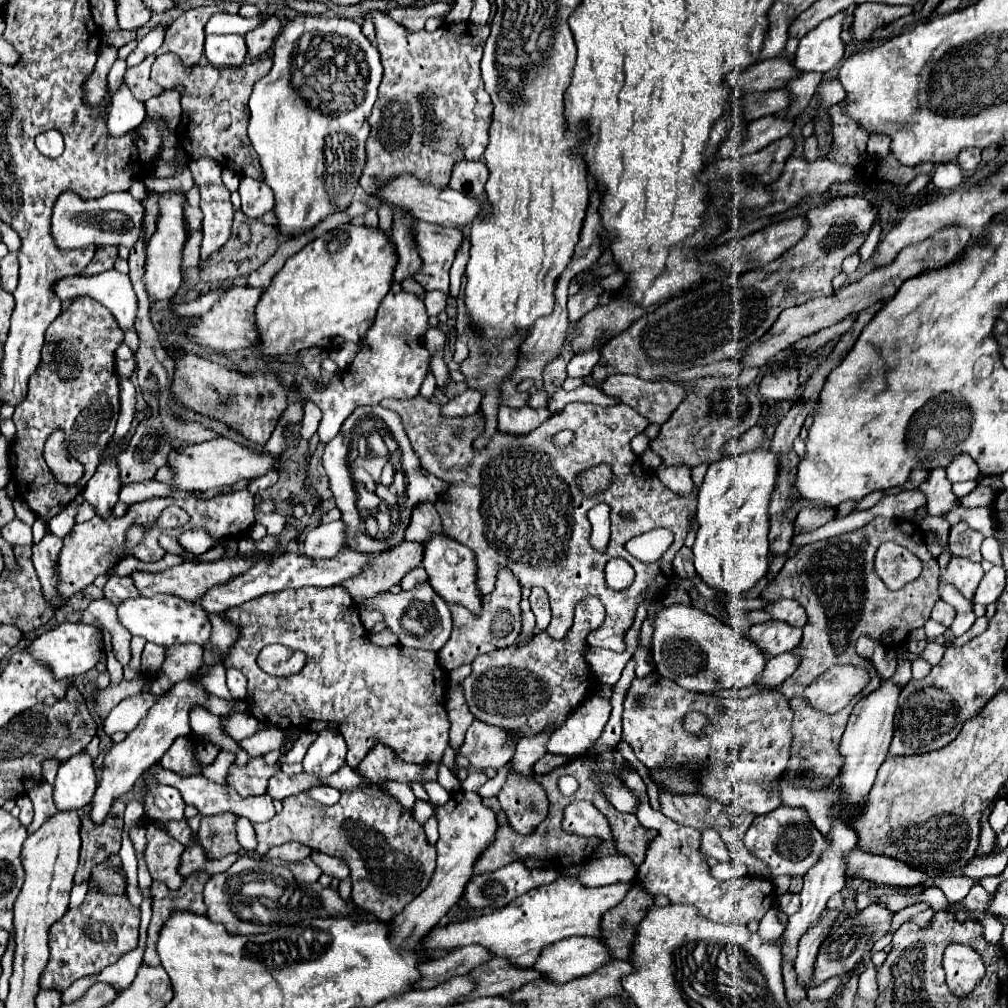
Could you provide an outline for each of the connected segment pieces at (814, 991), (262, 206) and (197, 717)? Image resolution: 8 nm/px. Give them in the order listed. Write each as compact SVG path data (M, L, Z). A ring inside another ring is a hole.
M838 975L832 977L831 979L828 979L827 981L825 981L825 983L821 984L818 987L808 989L807 999L809 999L809 1001L811 1002L830 999L839 986L841 979L843 979L843 975Z
M243 177L239 185L241 195L241 211L247 219L259 219L267 211L273 211L273 191L265 181L257 181L251 177Z
M193 709L191 725L193 725L193 735L211 735L213 741L217 741L217 743L223 745L223 751L233 751L233 753L239 751L237 743L233 743L233 741L229 741L229 737L221 735L219 717L211 717L203 709L201 711L199 709Z

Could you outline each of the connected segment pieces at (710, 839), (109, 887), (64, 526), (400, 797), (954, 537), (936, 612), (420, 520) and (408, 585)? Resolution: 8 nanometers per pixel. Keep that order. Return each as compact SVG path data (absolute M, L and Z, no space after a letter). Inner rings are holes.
M707 829L707 831L703 831L701 833L703 837L701 837L701 853L703 855L711 855L711 857L715 857L717 861L729 861L729 851L727 851L727 847L725 847L725 843L721 841L721 837L717 835L717 831L713 831L713 829Z
M113 855L109 861L93 867L93 875L91 875L91 887L101 887L105 893L125 893L125 881L123 877L117 873L115 867L121 865L119 855Z
M77 495L77 497L71 501L69 509L65 509L61 515L53 517L53 521L48 523L48 525L51 525L51 531L53 531L57 537L63 539L63 537L67 537L67 535L71 533L71 529L73 529L73 525L75 525L77 509L83 505L83 501L85 501L85 497L83 497L83 495Z
M389 781L389 783L379 785L379 787L385 789L385 793L393 793L393 797L397 797L397 801L401 801L401 805L405 805L405 809L411 809L411 805L415 803L415 795L413 795L409 783Z
M965 521L951 527L949 545L951 545L953 555L969 557L971 561L981 563L981 559L983 559L981 557L981 543L983 543L983 535L979 531L973 531Z
M937 601L935 607L933 607L933 613L931 613L931 619L943 623L945 627L949 627L953 623L953 617L955 617L955 609L945 603L945 601Z
M421 503L413 509L413 517L409 529L405 531L405 541L429 541L433 535L443 535L441 519L433 503Z
M417 567L413 571L409 571L403 579L401 579L401 589L413 589L417 583L427 581L427 571L423 567Z

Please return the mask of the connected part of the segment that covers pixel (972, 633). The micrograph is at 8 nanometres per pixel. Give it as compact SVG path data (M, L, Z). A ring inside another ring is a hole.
M979 617L979 619L971 625L971 629L967 629L967 631L965 631L963 635L959 635L959 637L953 637L947 645L965 645L965 643L969 643L973 637L977 637L979 633L983 633L987 625L989 625L989 619L987 619L987 617Z

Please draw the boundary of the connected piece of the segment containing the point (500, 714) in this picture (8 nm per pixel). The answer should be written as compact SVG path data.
M585 597L577 603L574 618L575 623L563 641L553 641L547 633L539 633L527 645L521 645L521 647L513 645L507 649L497 649L493 653L475 657L475 661L471 663L473 671L463 681L465 701L467 701L467 707L473 713L473 717L483 723L489 723L489 725L517 729L525 737L533 737L535 733L539 735L539 733L547 731L549 725L553 731L557 731L565 723L565 719L579 705L583 705L585 699L589 699L589 691L591 691L591 695L595 693L597 679L595 679L589 663L585 661L585 647L587 647L587 635L593 629L601 627L601 623L605 621L605 607L597 597Z

